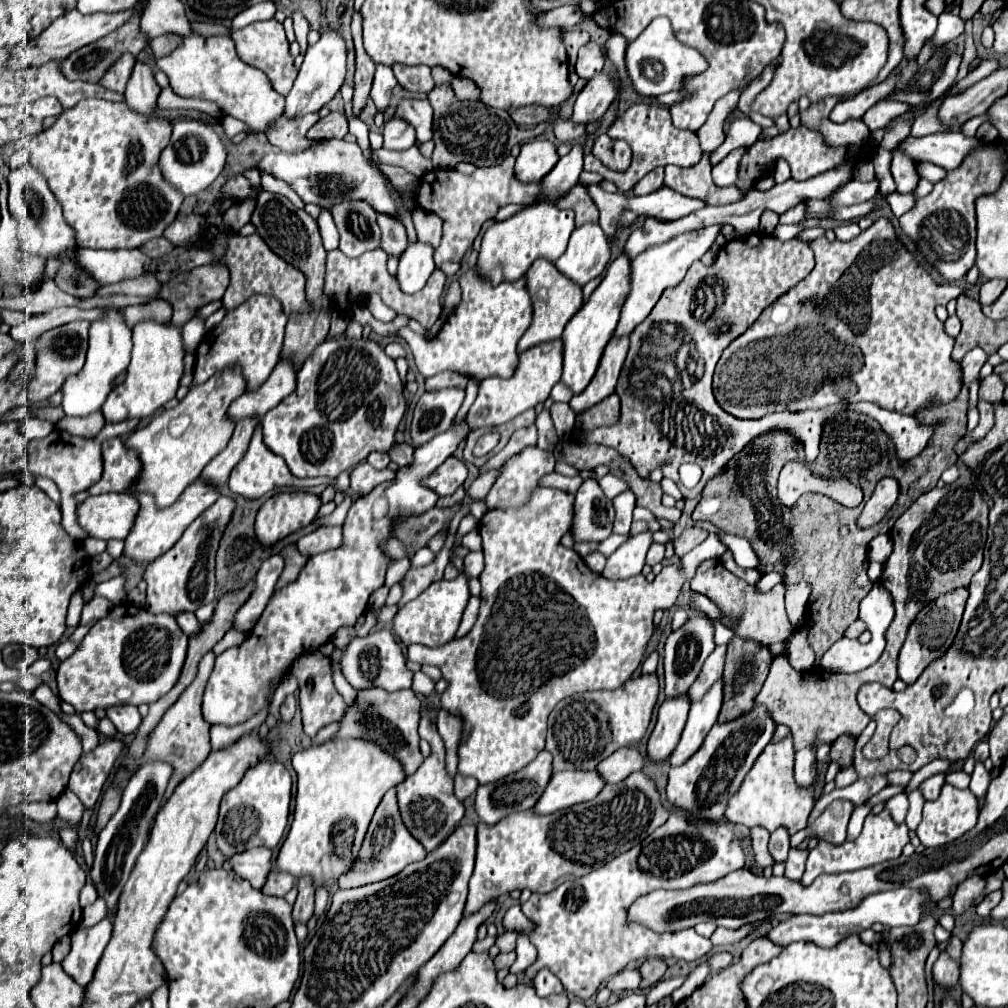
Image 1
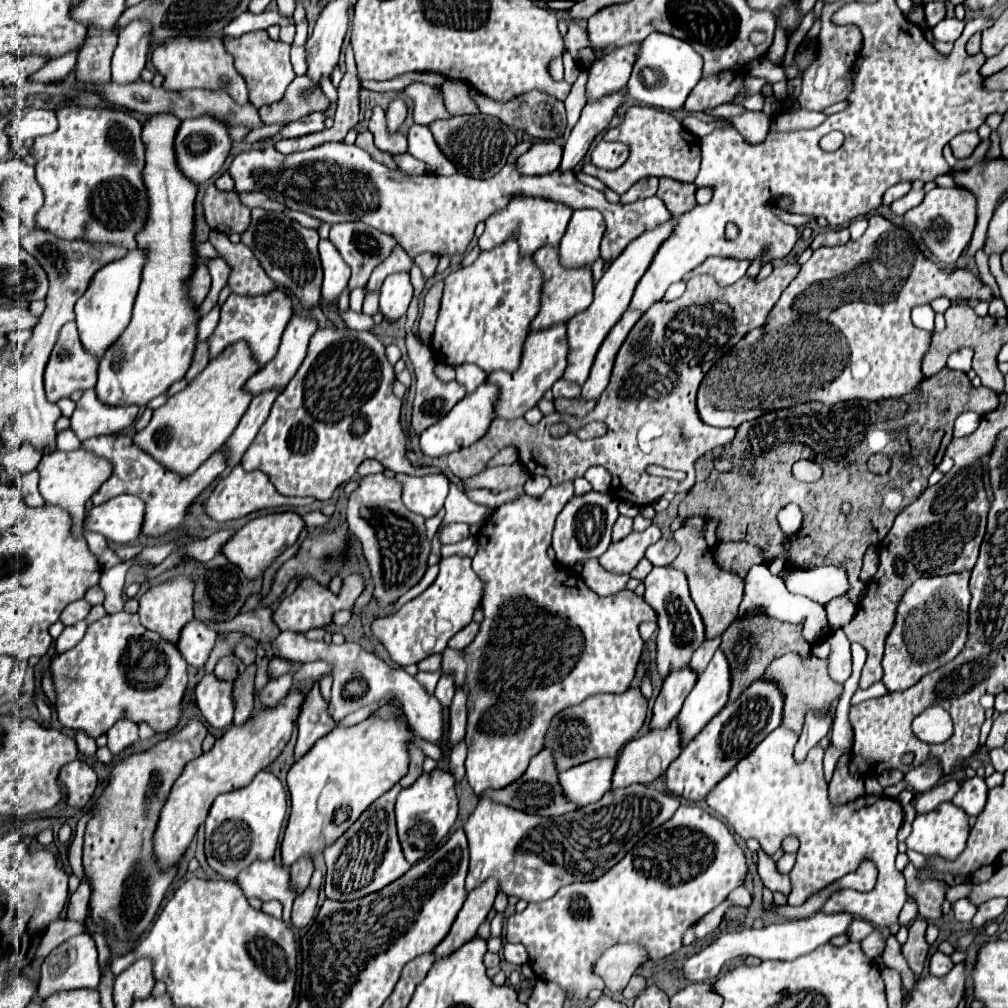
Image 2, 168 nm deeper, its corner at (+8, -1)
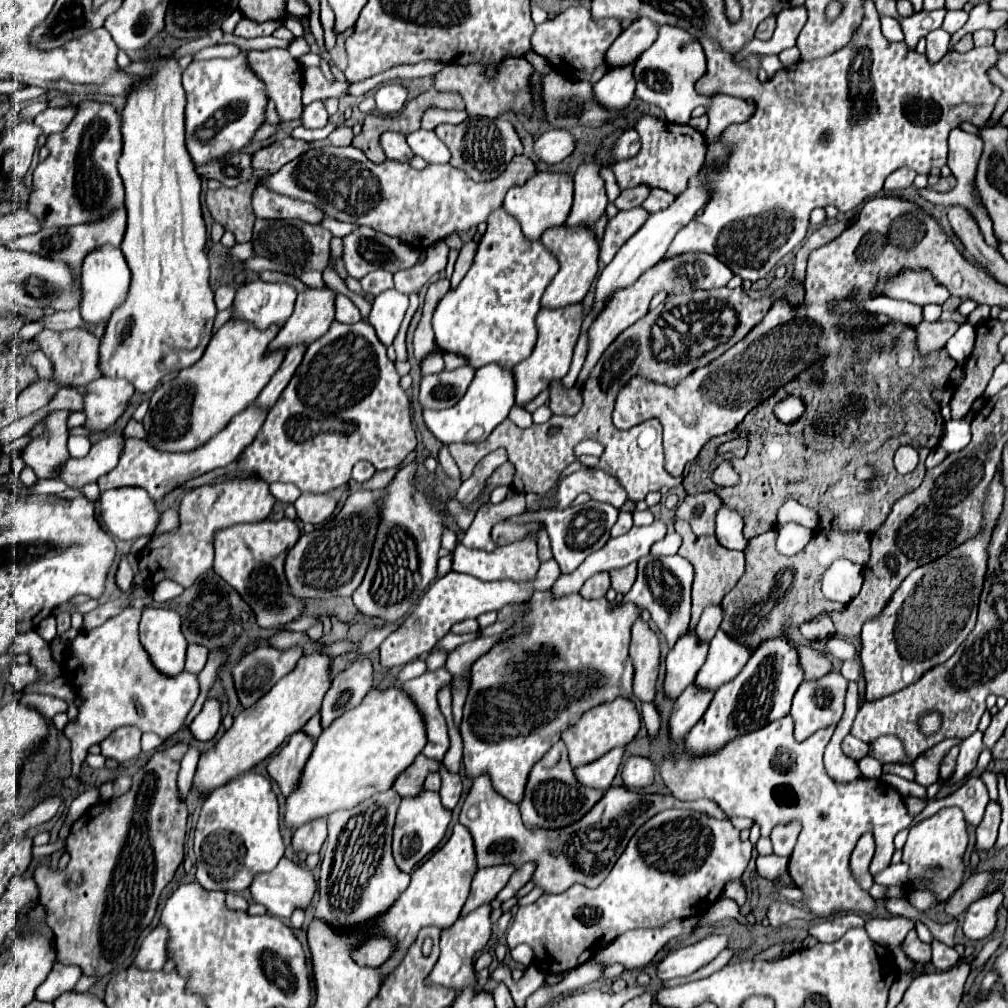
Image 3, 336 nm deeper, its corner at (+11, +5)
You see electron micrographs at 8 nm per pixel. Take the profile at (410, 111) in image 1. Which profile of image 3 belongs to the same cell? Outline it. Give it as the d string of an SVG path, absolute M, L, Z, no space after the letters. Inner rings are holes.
M417 130L407 136L407 144L411 150L421 156L427 164L447 164L449 162L449 150L447 146L437 138L435 132L431 130Z

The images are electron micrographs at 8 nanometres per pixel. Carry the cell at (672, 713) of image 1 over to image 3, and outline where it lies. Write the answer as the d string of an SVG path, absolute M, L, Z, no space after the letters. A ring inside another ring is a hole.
M687 632L685 636L679 638L675 648L669 650L665 660L667 672L663 680L663 690L667 698L675 700L695 680L699 668L705 662L707 648L709 648L707 644L695 640L693 632Z

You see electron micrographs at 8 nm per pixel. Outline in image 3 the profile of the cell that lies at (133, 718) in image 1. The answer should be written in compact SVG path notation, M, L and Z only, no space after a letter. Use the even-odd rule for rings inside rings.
M121 726L101 742L101 754L105 758L115 758L117 762L127 762L141 752L139 740L141 740L139 728Z

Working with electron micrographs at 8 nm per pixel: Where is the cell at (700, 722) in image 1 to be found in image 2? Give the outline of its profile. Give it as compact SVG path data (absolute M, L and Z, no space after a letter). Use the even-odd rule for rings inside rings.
M716 650L714 658L700 674L696 686L688 694L678 714L682 746L686 746L688 740L694 738L714 718L714 714L718 714L726 706L730 684L732 678L730 678L728 660L722 650Z

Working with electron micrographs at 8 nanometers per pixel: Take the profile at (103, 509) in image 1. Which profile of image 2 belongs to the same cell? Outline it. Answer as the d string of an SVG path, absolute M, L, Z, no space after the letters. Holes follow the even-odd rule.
M116 496L94 506L88 516L88 528L104 534L114 544L134 542L142 532L142 524L144 502L138 496Z

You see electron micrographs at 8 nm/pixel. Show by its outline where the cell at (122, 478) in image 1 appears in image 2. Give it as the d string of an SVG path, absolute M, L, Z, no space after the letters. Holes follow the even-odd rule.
M120 434L120 436L96 436L90 438L86 442L82 442L82 448L88 452L94 452L98 456L104 456L106 460L110 460L114 464L114 472L112 476L102 484L104 486L104 498L102 498L102 486L100 490L92 496L94 506L120 496L120 494L136 494L140 498L144 498L146 502L146 522L144 522L144 530L142 534L148 536L162 536L168 530L180 526L186 518L186 510L192 504L192 500L212 482L216 480L224 470L226 470L226 458L222 454L222 450L214 452L196 472L188 474L188 476L180 476L174 474L172 470L166 470L160 462L156 462L150 454L146 454L142 448L138 448L130 436Z

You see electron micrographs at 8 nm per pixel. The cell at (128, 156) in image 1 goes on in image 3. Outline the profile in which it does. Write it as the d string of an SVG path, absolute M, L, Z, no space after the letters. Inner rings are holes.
M95 100L81 102L77 106L75 120L61 134L51 134L47 138L45 146L49 148L49 156L33 170L33 190L29 194L29 212L37 216L41 228L97 222L123 206L125 188L117 172L117 160L121 158L121 140L121 114L111 104Z

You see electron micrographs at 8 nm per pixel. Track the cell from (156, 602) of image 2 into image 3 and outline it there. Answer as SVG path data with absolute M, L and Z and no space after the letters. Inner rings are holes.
M145 608L139 624L141 644L155 668L167 676L183 670L187 640L181 632L181 614L171 608Z

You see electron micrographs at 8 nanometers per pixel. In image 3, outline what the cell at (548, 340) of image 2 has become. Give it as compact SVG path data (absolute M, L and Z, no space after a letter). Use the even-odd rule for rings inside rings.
M573 304L573 306L557 308L557 310L541 310L537 314L539 336L537 336L537 344L533 348L533 354L513 368L515 404L517 406L529 404L553 380L561 380L569 372L573 348L575 348L575 342L581 334L581 320L583 320L583 306L581 304Z

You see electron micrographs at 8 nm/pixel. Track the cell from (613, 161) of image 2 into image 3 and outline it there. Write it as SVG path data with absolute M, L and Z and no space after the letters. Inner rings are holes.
M627 128L613 144L611 148L611 156L615 160L625 160L625 158L631 158L639 152L641 148L641 142L639 142L639 134L633 130L633 128Z

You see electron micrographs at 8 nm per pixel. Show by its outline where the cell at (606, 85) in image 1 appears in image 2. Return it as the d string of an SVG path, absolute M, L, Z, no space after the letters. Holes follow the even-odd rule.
M630 44L612 48L604 58L594 62L588 72L588 98L602 98L624 88L638 54L640 44Z

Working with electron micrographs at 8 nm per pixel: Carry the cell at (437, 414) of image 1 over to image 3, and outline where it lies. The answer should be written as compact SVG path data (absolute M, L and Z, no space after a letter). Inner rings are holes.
M461 366L457 370L443 370L439 374L423 374L421 376L421 386L419 386L419 404L423 410L443 410L443 408L451 408L453 404L457 404L463 394L467 392L467 386L473 380L473 366Z

